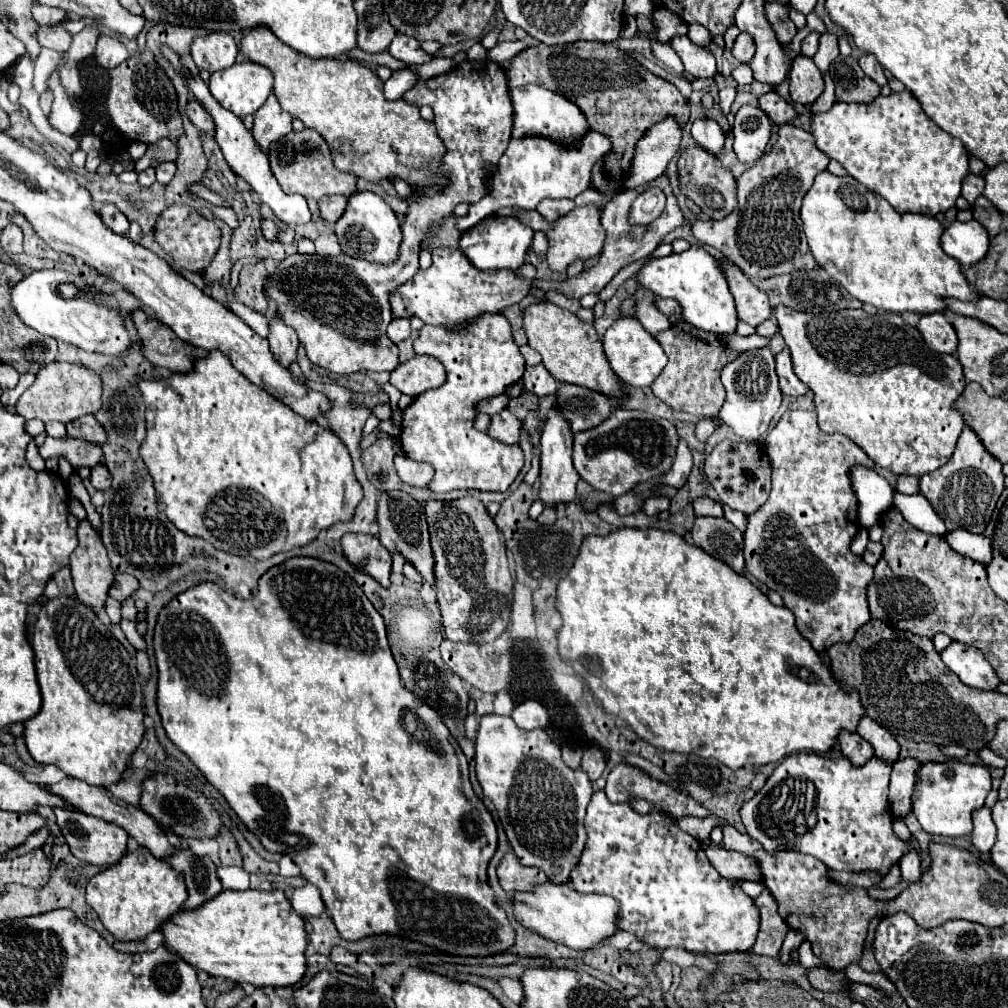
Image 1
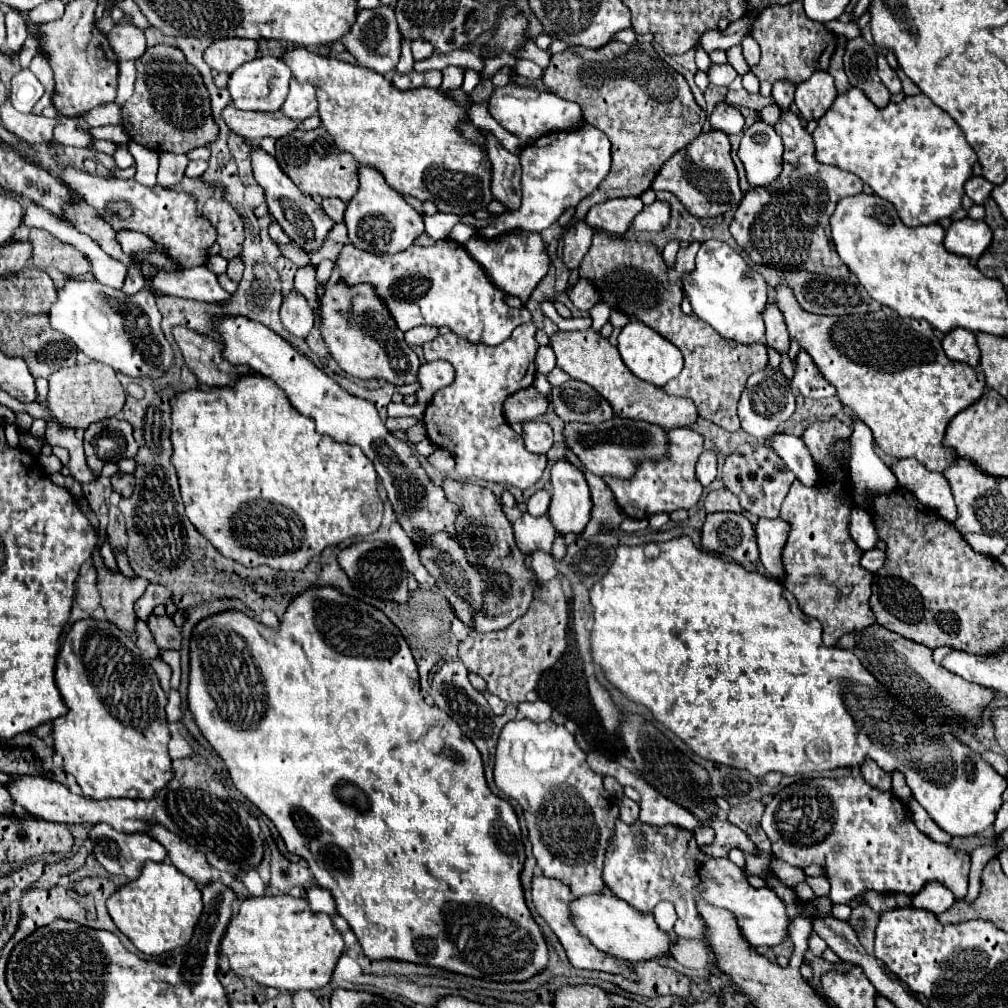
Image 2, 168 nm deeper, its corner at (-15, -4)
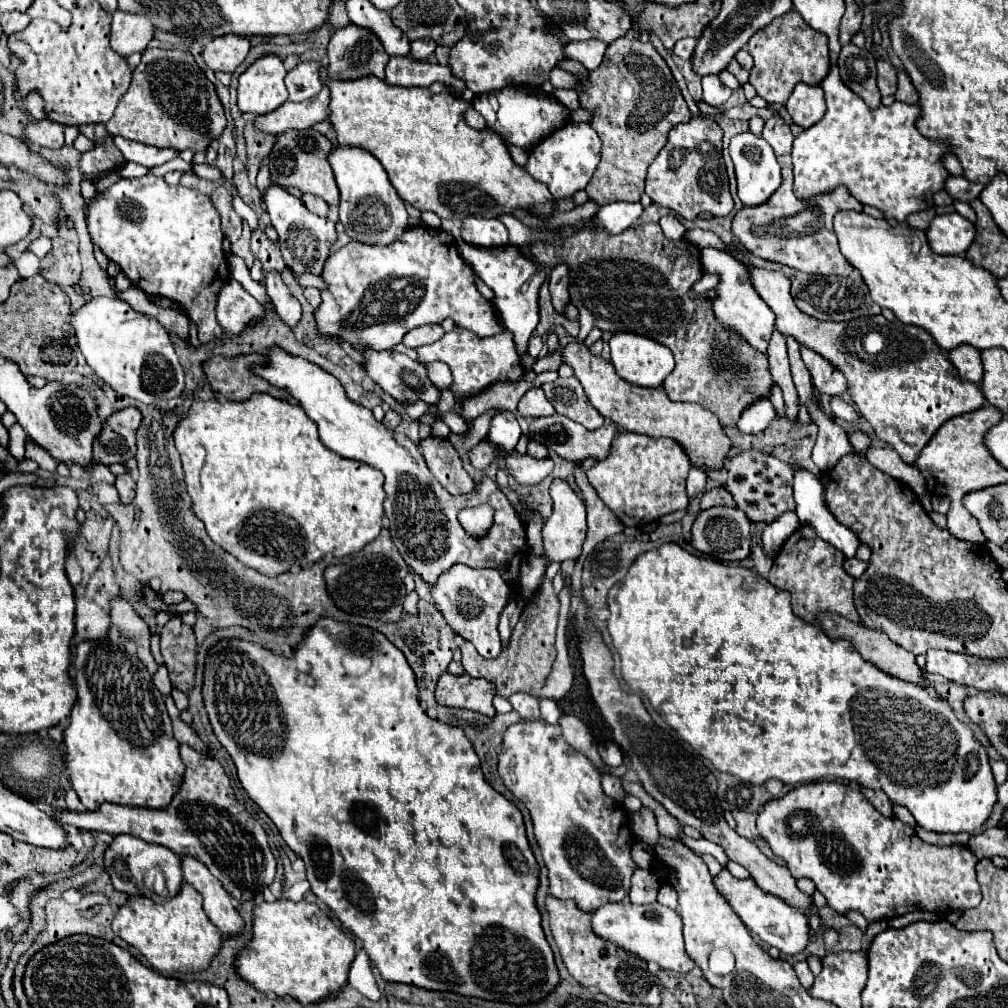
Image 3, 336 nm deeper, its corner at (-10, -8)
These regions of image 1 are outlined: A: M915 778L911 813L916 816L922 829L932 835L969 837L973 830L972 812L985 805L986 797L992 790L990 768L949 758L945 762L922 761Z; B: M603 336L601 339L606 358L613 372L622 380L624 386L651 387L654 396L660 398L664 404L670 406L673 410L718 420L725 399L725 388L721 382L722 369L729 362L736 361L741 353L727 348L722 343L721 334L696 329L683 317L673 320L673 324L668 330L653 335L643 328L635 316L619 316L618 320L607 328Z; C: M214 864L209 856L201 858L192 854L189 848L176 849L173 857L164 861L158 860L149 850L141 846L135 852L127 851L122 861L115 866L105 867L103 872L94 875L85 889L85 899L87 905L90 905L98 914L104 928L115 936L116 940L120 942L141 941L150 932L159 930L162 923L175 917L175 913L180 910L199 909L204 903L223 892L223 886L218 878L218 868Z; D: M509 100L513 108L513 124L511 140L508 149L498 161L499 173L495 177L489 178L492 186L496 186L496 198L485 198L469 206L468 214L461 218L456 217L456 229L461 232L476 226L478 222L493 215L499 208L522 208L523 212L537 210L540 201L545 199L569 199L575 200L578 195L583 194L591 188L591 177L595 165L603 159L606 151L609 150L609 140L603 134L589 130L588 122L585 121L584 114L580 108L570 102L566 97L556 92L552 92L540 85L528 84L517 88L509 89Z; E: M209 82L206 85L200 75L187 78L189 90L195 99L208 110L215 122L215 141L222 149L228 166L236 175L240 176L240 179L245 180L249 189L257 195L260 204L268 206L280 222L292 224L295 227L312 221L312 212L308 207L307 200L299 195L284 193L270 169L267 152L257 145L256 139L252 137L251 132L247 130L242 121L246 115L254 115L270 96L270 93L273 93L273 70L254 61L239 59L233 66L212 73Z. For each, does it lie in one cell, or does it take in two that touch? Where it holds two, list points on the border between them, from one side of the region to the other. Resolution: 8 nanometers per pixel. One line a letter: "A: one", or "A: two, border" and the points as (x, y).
A: one
B: two, border (655, 335), (655, 339), (667, 357), (667, 362), (664, 369), (651, 382), (651, 386)
C: two, border (167, 860), (183, 878), (185, 883), (187, 897), (181, 909)
D: two, border (588, 128), (576, 143), (567, 145), (542, 135), (511, 137)
E: two, border (208, 85), (207, 87), (211, 95), (223, 107), (241, 118)

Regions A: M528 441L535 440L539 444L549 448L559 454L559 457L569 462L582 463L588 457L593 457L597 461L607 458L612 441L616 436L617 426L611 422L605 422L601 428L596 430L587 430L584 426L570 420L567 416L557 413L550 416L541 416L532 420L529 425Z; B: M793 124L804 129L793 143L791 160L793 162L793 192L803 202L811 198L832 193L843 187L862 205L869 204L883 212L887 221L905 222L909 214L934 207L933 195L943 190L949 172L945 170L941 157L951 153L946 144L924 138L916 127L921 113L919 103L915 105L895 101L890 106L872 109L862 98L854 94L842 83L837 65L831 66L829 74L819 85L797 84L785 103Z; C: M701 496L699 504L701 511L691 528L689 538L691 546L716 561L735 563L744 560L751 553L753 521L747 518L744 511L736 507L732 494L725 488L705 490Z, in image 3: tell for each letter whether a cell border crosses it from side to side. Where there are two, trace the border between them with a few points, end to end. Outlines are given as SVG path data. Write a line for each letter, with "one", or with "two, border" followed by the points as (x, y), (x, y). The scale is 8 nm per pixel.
A: one
B: two, border (818, 85), (823, 92), (826, 109), (817, 121), (804, 129)
C: two, border (735, 506), (718, 505), (701, 510)

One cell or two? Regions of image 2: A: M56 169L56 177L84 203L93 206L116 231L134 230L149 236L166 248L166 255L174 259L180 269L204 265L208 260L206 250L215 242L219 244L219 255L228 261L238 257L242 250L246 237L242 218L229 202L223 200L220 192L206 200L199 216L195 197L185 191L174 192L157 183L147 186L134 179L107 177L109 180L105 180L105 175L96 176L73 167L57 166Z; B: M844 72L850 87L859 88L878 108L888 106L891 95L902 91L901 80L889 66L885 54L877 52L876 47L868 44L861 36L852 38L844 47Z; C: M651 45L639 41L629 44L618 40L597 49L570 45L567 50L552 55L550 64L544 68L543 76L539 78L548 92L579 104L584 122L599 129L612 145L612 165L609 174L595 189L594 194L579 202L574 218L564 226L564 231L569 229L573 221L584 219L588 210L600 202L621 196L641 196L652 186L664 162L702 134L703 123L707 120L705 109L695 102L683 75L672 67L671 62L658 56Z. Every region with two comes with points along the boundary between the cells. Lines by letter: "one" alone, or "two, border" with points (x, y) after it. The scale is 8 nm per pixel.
A: two, border (200, 216), (214, 228), (216, 241)
B: two, border (879, 53), (875, 60), (876, 72), (878, 78), (891, 94)
C: one

